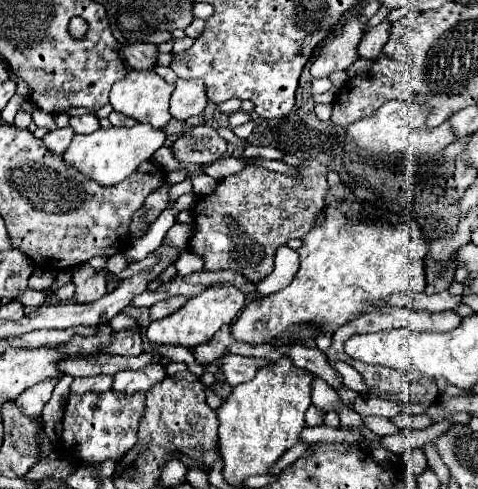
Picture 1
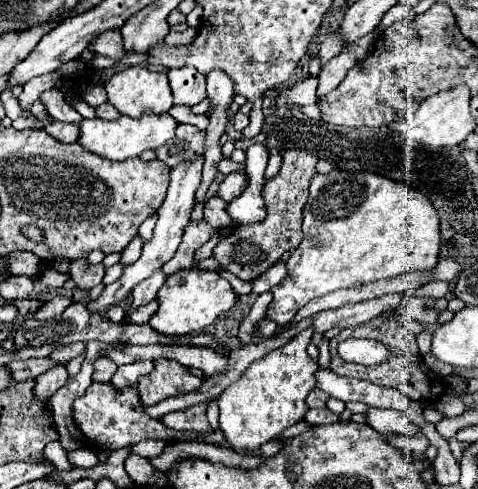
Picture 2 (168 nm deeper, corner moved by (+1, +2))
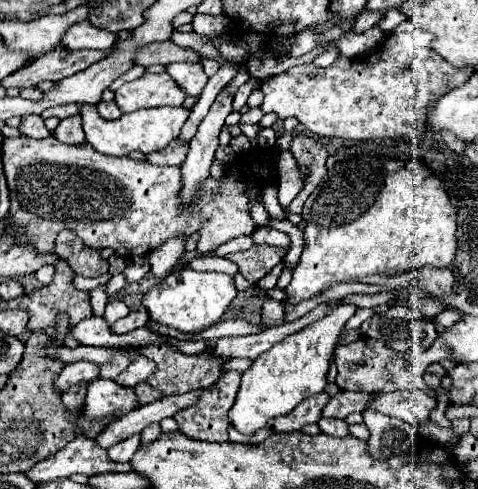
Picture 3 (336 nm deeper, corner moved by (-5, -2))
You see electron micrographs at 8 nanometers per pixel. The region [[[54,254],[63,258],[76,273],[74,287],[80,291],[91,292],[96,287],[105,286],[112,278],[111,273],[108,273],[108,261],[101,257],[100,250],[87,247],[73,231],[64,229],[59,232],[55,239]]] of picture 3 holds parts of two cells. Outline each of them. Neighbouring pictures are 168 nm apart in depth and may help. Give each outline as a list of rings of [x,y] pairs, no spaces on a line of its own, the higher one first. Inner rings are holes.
[[[64,229],[59,232],[54,254],[63,258],[76,275],[92,278],[108,273],[108,261],[101,257],[100,250],[87,247],[73,231]]]
[[[104,273],[103,275],[99,275],[98,277],[82,277],[80,275],[76,275],[74,277],[74,287],[80,289],[80,291],[91,292],[93,289],[99,286],[105,286],[107,281],[112,278],[111,273]]]

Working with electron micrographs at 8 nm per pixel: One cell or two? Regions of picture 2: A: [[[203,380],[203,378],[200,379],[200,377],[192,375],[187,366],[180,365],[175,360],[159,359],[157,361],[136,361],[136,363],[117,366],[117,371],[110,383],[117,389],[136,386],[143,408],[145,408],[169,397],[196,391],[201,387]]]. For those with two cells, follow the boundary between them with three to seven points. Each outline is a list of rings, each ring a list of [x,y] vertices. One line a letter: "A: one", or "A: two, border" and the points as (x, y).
A: two, border (154, 361), (152, 371), (142, 376), (136, 382), (136, 386)

